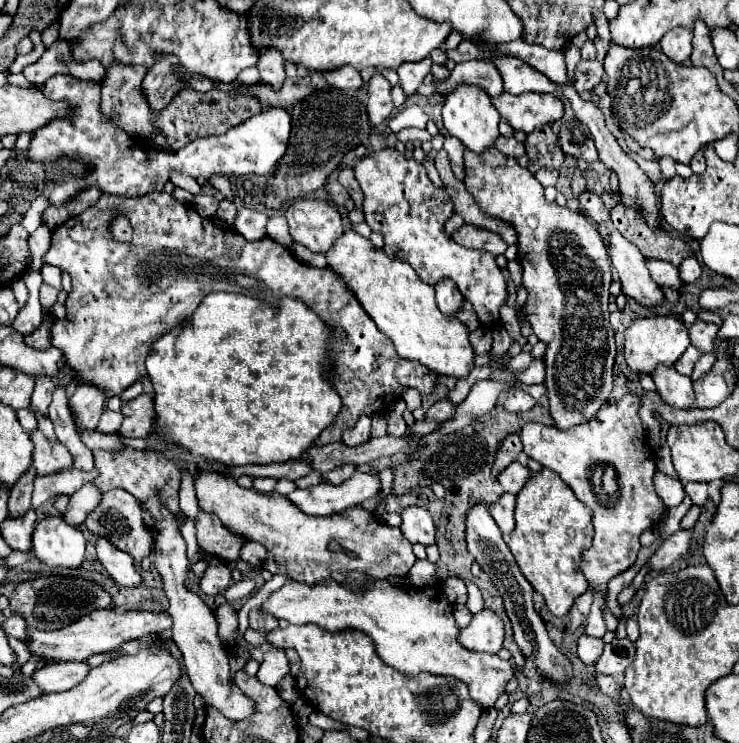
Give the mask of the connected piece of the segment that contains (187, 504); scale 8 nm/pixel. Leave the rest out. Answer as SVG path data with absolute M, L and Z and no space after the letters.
M182 470L182 486L180 486L180 510L190 516L196 522L196 514L200 512L198 500L196 500L196 492L194 492L194 480L190 476L190 472Z

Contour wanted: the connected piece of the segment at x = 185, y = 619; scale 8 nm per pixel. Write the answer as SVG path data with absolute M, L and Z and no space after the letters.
M156 496L148 498L146 502L148 512L158 518L156 526L152 528L152 536L156 542L156 554L154 554L154 568L158 570L162 584L164 584L164 592L170 600L170 616L174 618L174 626L172 626L172 638L176 642L176 646L180 648L182 656L184 656L184 666L186 672L190 676L190 682L194 686L194 690L198 694L204 696L206 706L214 706L216 710L220 710L226 718L230 720L244 720L252 714L254 710L254 702L248 702L248 696L244 696L234 684L228 682L230 678L230 666L228 666L228 656L222 648L222 642L218 638L218 628L216 628L216 618L212 616L210 608L204 604L204 600L196 594L192 594L190 590L186 590L184 582L186 582L186 574L188 574L188 558L186 558L186 544L184 538L178 530L176 524L176 516L170 514L168 508L164 508Z

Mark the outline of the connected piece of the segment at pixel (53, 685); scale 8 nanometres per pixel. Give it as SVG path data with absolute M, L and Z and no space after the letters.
M62 662L62 664L46 664L34 672L36 684L48 692L64 692L72 686L80 684L90 672L88 662Z

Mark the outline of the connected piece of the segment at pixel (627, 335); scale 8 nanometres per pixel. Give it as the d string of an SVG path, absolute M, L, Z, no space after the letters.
M670 314L638 318L624 332L624 358L626 358L628 366L638 374L640 372L652 374L658 364L674 366L674 362L684 354L684 350L688 346L690 346L690 338L688 338L686 324Z

